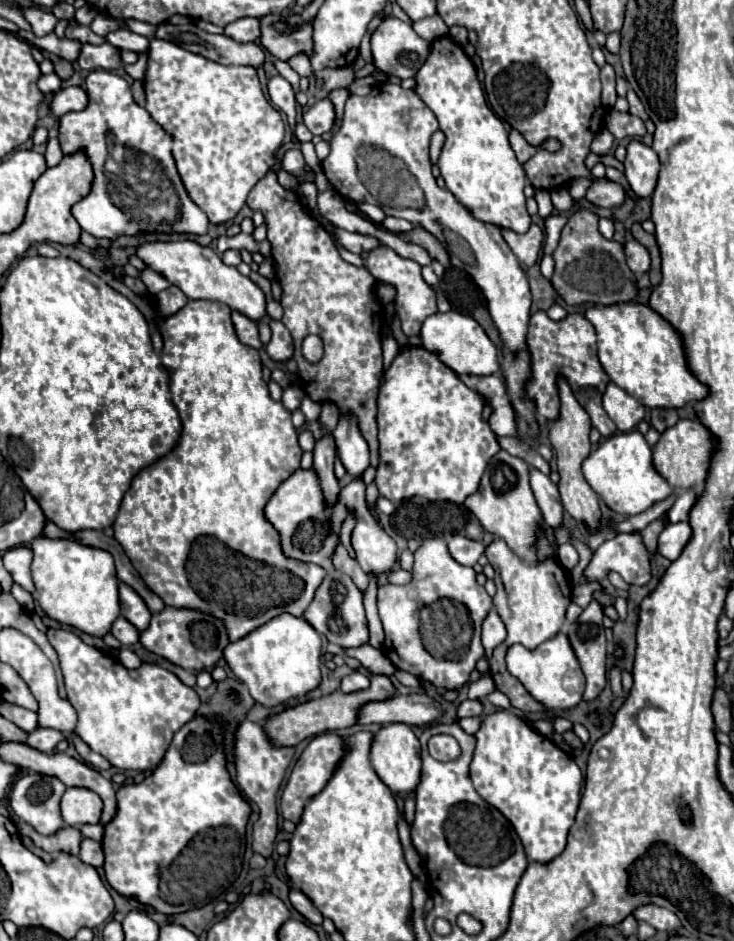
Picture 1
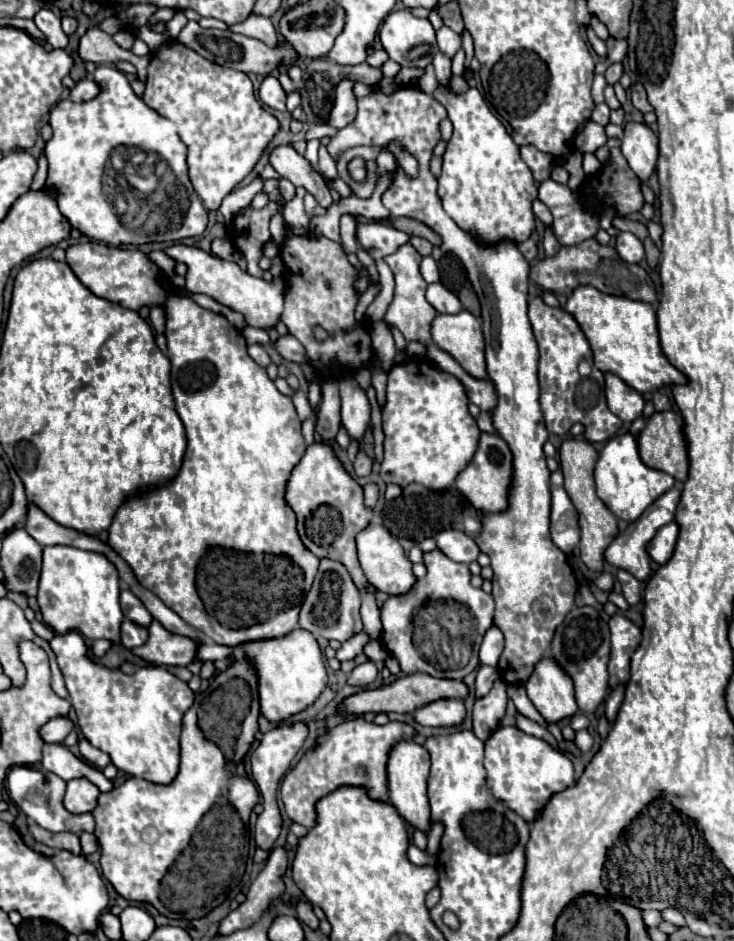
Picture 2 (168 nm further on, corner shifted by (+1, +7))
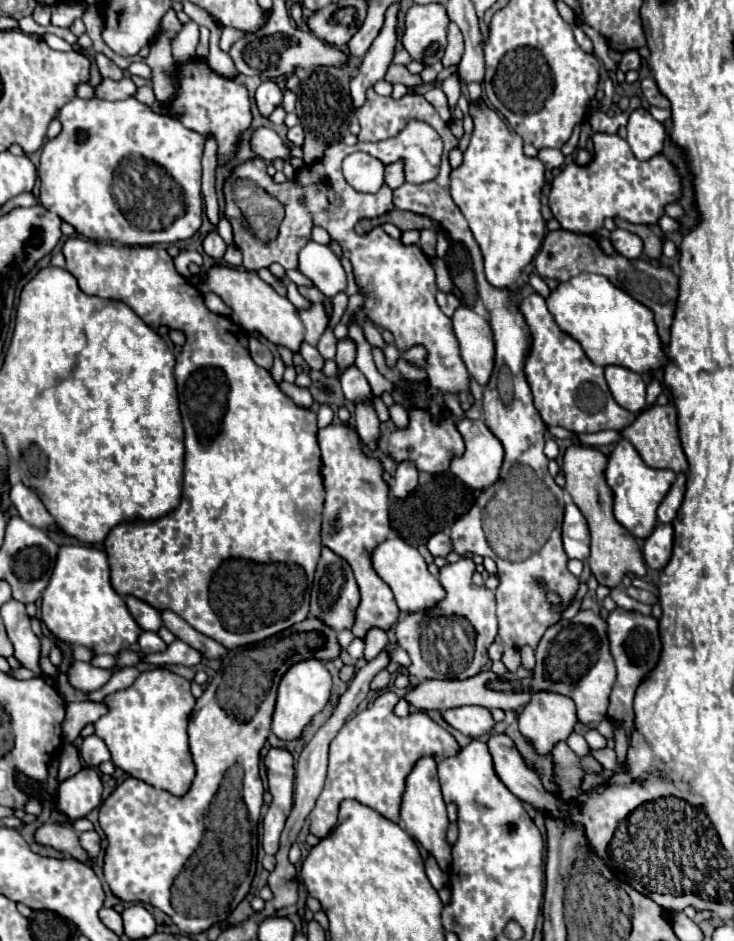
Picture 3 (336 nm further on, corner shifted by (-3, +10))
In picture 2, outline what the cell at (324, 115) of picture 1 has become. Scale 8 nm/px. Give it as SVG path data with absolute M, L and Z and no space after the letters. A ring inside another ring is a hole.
M344 79L336 87L336 97L334 97L334 103L332 103L332 111L330 111L330 117L326 121L334 129L346 127L356 117L356 97L352 95L352 85L354 85L354 81Z

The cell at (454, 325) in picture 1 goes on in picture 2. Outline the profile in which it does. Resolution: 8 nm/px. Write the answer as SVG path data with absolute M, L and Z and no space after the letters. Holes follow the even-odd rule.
M466 309L456 315L436 315L430 333L436 347L450 353L472 377L486 379L488 373L480 319Z

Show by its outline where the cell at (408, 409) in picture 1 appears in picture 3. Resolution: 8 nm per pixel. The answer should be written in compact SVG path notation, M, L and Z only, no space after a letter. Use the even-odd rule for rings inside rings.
M412 410L410 412L410 426L406 430L394 430L390 434L388 452L396 462L410 460L418 466L418 470L438 474L438 472L448 470L452 456L460 456L464 452L464 442L456 430L456 422L452 418L436 424L436 422L432 422L428 410Z

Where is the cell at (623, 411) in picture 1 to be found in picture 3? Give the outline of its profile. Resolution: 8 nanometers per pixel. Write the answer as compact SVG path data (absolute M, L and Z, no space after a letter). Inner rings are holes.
M606 366L604 370L614 400L634 414L642 412L646 408L646 384L642 376L624 366Z

